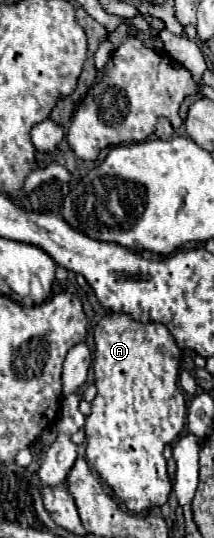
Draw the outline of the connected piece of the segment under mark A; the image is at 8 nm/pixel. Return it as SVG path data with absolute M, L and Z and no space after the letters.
M109 313L95 327L95 353L93 373L97 395L91 403L91 415L87 415L85 433L87 449L85 457L99 477L113 489L115 497L133 513L145 513L153 507L163 507L171 493L171 481L167 477L167 461L163 449L175 443L183 431L187 406L183 391L177 382L181 349L177 347L169 329L161 323L139 323L127 313Z

